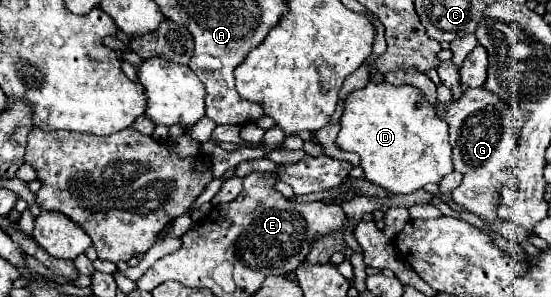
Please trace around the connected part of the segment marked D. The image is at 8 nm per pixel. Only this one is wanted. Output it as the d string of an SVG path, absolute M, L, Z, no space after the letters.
M369 82L365 88L351 92L345 98L337 146L357 152L365 178L393 194L413 194L425 184L439 184L453 172L449 126L439 120L435 106L415 86Z

